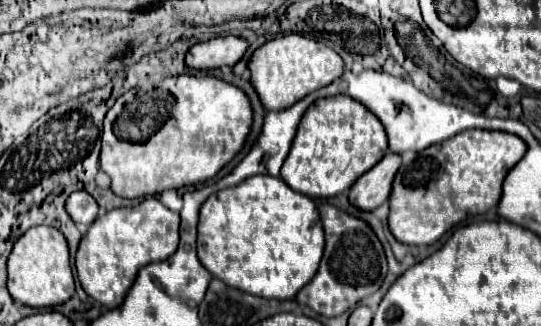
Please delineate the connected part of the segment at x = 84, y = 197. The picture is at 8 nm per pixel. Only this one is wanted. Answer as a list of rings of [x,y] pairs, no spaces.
[[[73,192],[69,198],[67,198],[67,204],[65,204],[69,216],[73,218],[73,222],[83,222],[83,224],[91,224],[95,218],[97,218],[97,202],[95,198],[89,194],[89,192]]]

